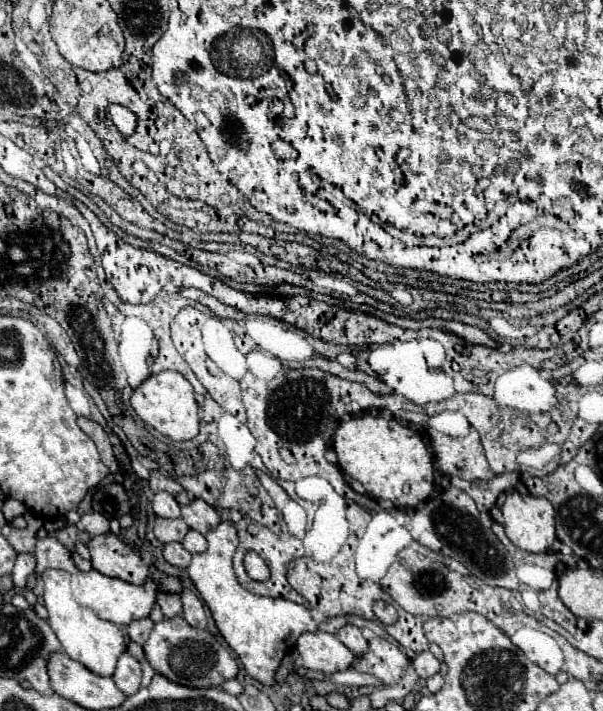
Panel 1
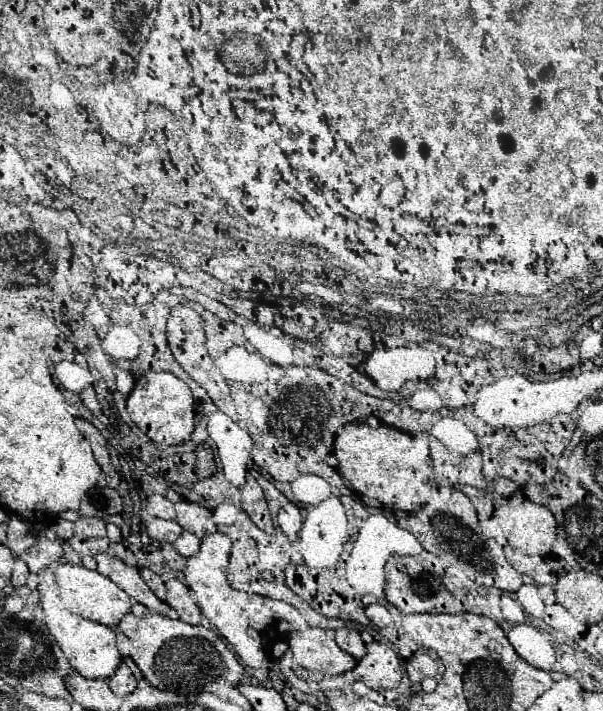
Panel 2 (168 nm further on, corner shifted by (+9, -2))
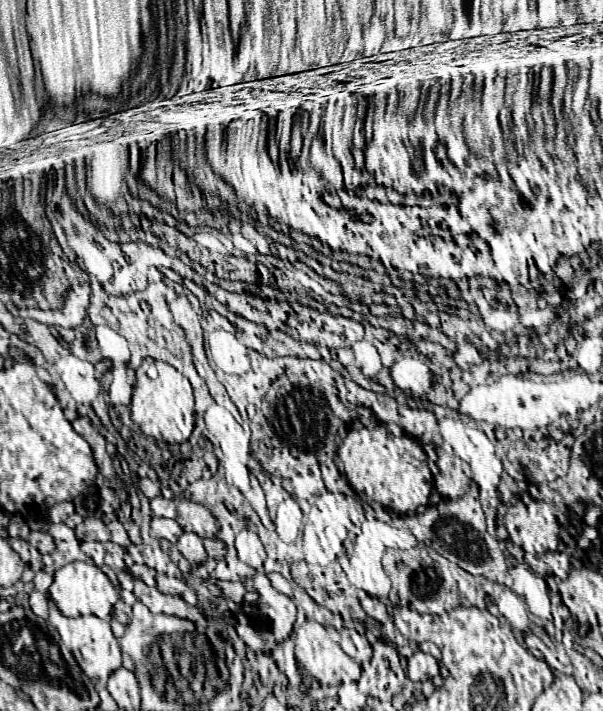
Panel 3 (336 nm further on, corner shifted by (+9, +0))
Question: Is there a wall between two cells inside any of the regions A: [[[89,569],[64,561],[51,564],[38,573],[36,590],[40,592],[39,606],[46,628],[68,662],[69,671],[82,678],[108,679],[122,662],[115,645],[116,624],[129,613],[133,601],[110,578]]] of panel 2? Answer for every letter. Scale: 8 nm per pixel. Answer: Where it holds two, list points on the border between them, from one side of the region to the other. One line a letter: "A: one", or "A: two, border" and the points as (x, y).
A: two, border (51, 566), (58, 596), (63, 606), (79, 615), (114, 628)

